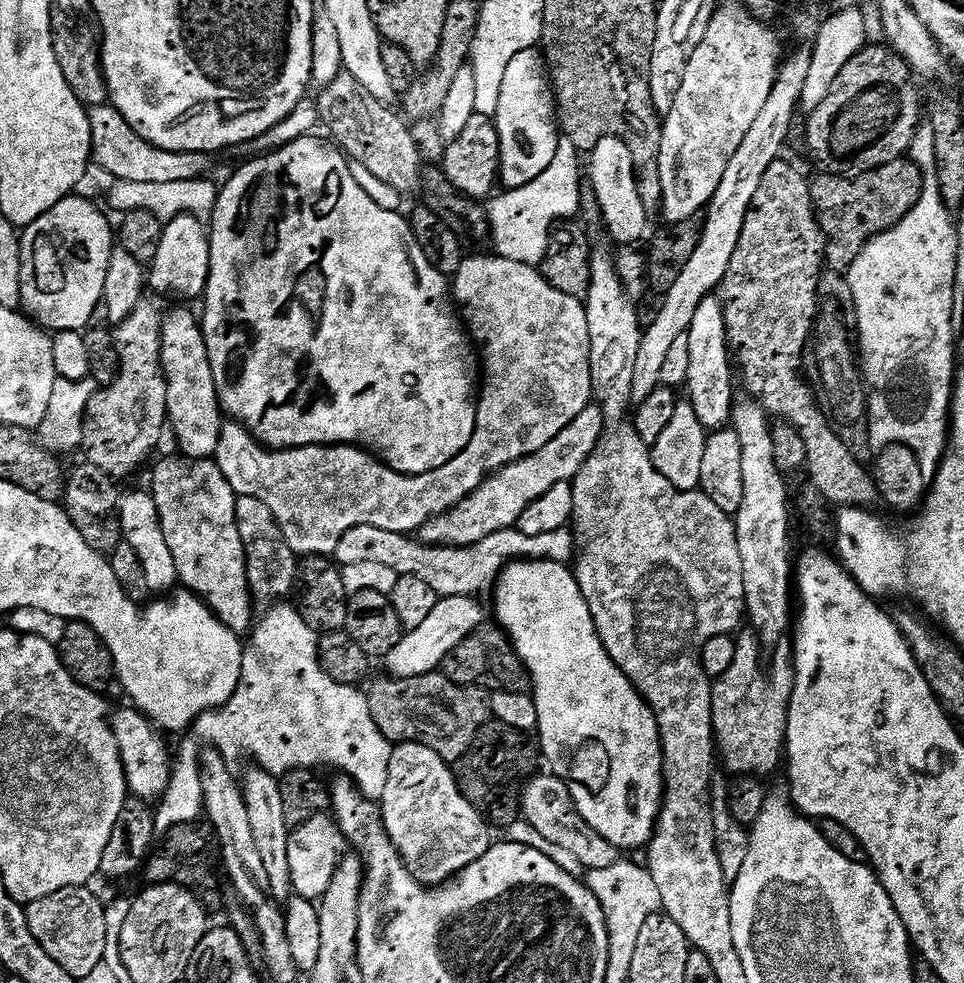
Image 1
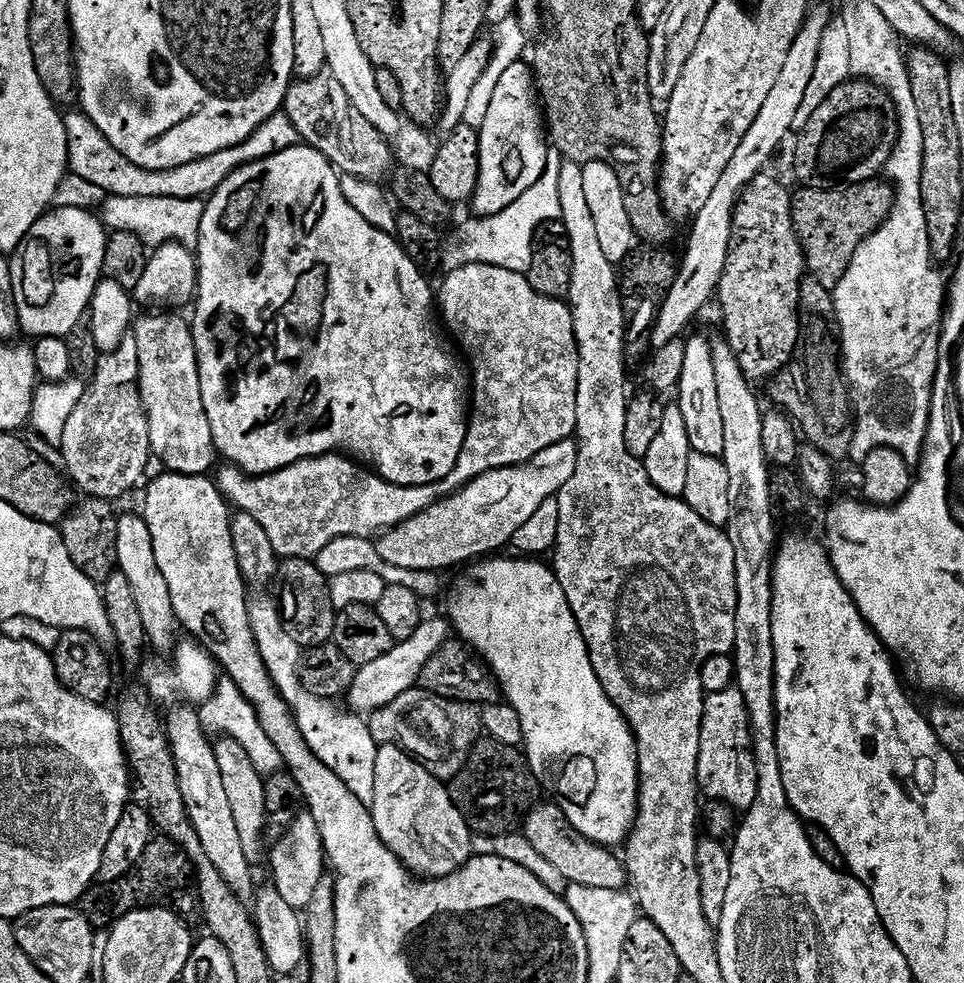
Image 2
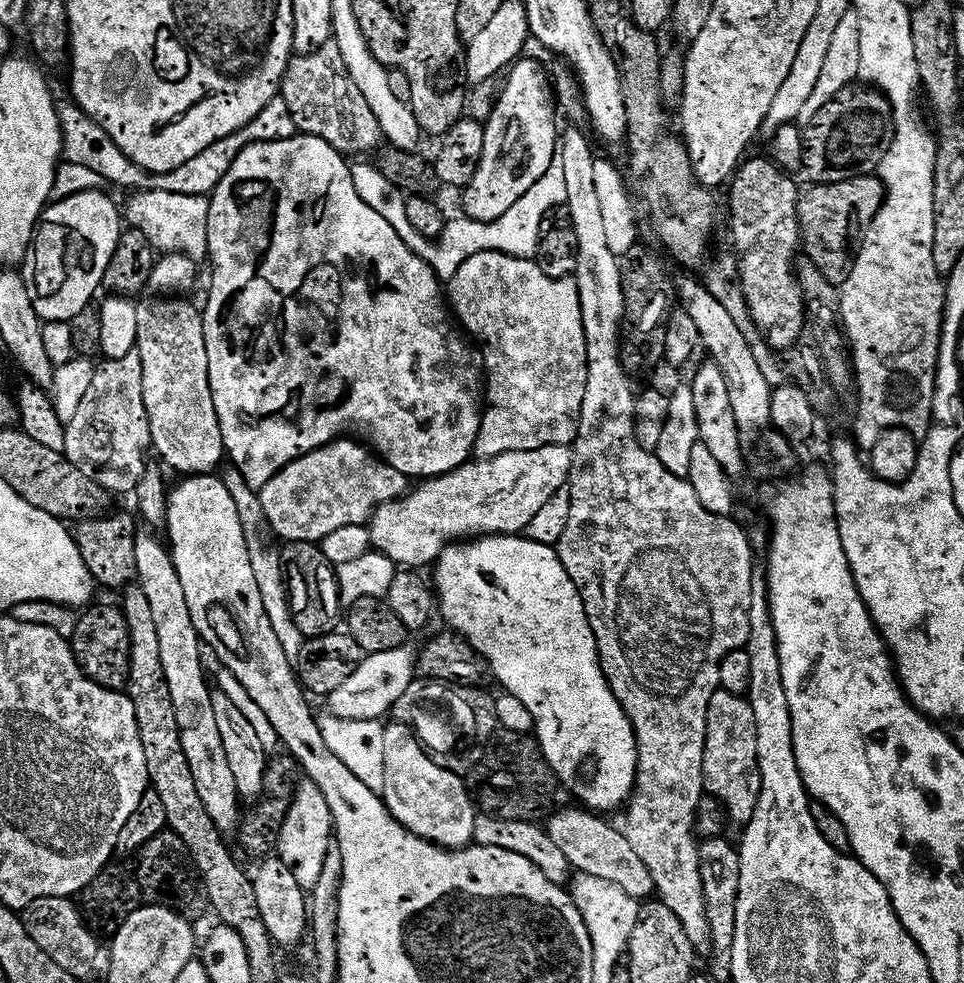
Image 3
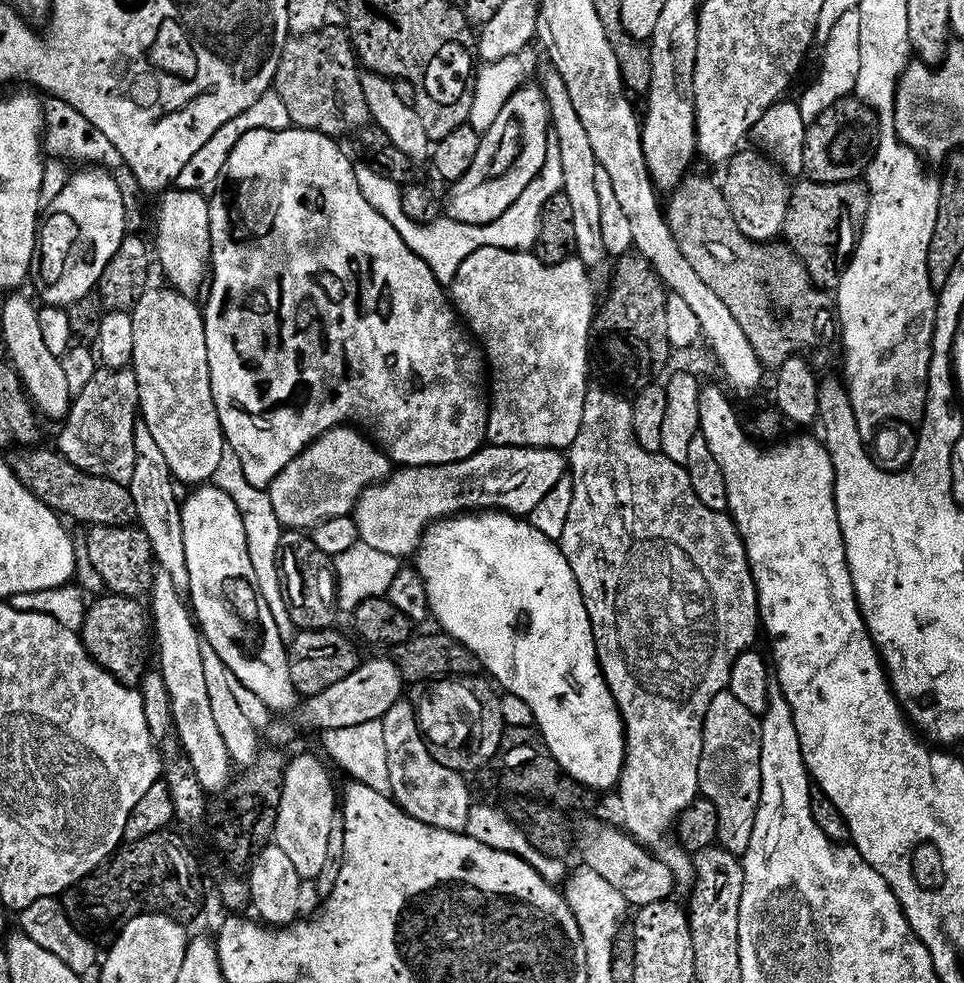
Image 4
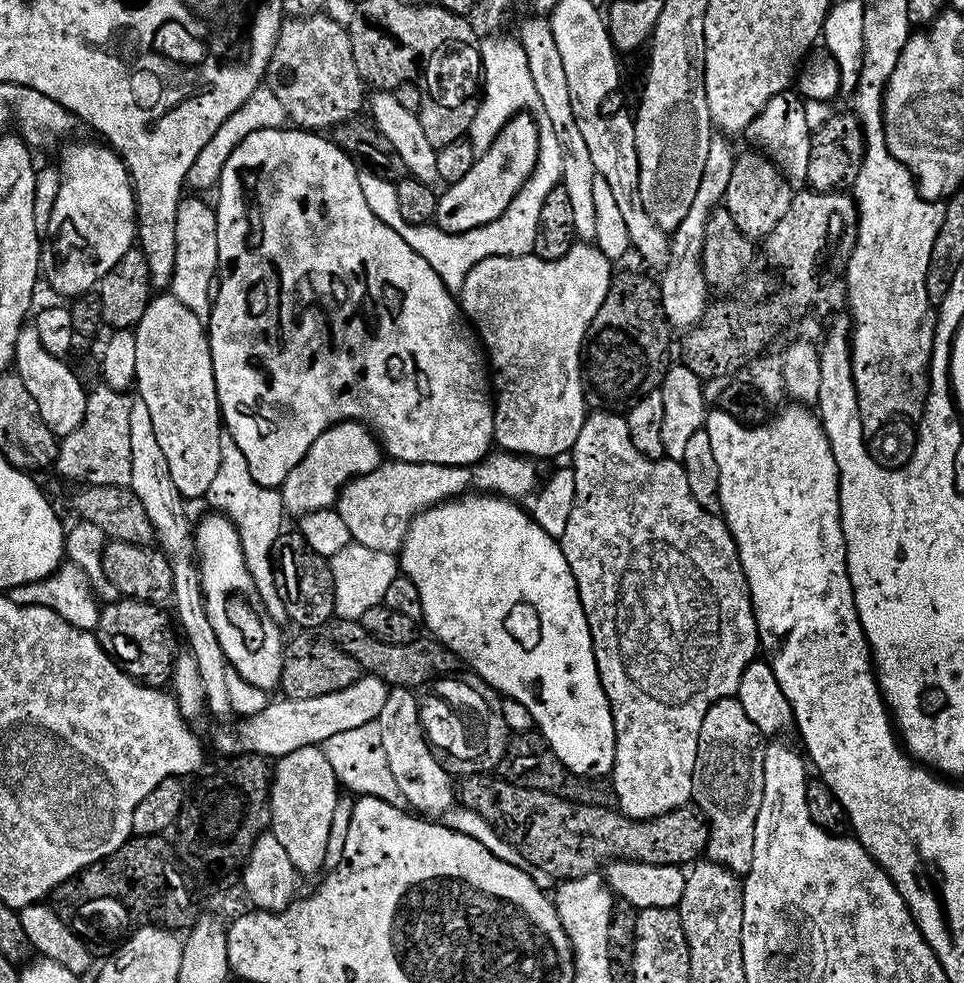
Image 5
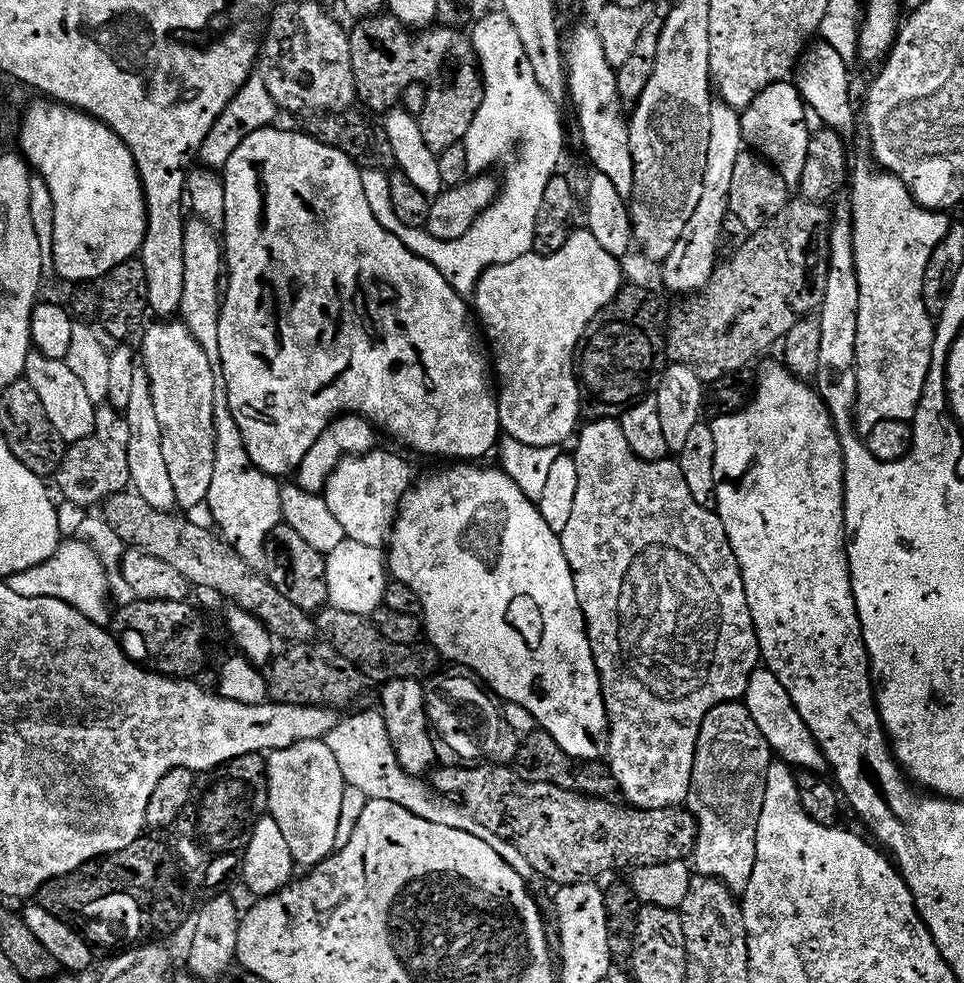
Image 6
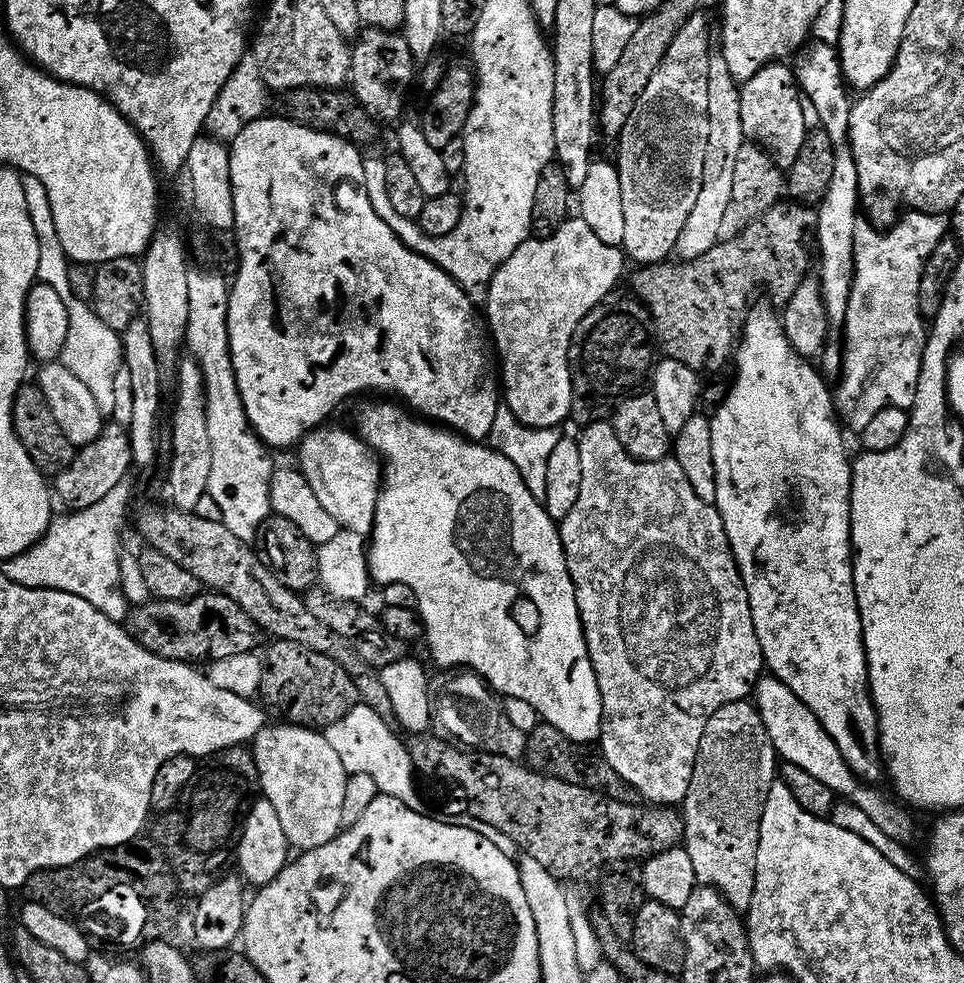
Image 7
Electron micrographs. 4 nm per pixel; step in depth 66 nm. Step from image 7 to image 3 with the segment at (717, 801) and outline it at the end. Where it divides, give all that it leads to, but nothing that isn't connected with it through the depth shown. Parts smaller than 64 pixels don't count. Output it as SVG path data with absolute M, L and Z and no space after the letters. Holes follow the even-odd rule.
M718 690L710 698L704 751L704 790L724 806L727 819L747 826L760 801L762 774L758 766L758 730L751 703L743 695Z

